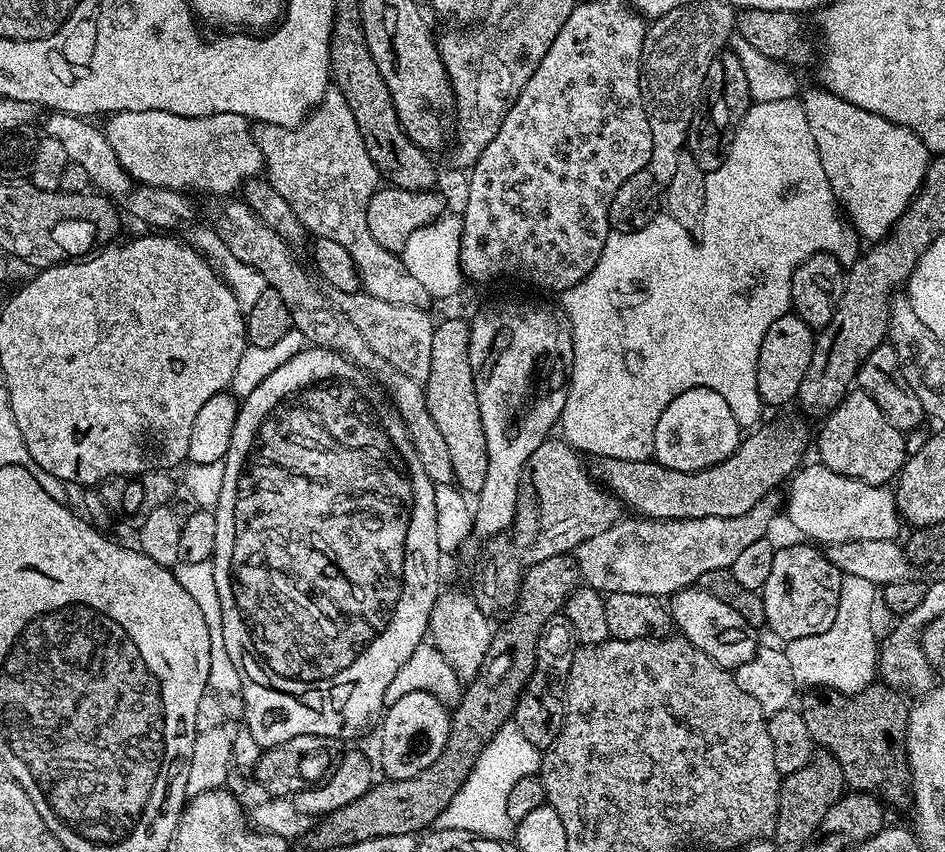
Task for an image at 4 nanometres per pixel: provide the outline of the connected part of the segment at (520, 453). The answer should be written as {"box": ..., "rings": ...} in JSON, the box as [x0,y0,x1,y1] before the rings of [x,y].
{"box":[470,300,574,538],"rings":[[[496,300],[493,304],[484,304],[476,312],[476,317],[470,320],[470,366],[474,374],[474,386],[478,394],[478,410],[482,418],[482,434],[486,434],[486,479],[482,490],[474,496],[474,532],[480,538],[499,536],[507,533],[514,522],[514,514],[518,506],[518,486],[522,482],[522,470],[526,466],[526,458],[542,446],[544,440],[553,435],[554,429],[559,425],[560,415],[566,406],[566,394],[568,384],[572,380],[572,359],[574,358],[574,338],[572,327],[568,321],[568,315],[564,313],[563,307],[552,304],[535,304],[532,300]]]}

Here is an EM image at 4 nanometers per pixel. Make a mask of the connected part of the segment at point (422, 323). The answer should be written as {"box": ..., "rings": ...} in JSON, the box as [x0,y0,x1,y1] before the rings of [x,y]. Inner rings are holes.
{"box":[330,290,436,382],"rings":[[[363,290],[359,292],[333,291],[330,299],[342,314],[346,314],[346,318],[350,318],[350,322],[354,322],[358,334],[366,338],[366,346],[370,346],[370,350],[374,350],[378,358],[386,358],[386,362],[390,362],[390,366],[406,374],[406,378],[421,382],[427,380],[430,374],[430,353],[434,343],[436,324],[424,313],[423,307],[386,302],[382,298],[374,298]]]}

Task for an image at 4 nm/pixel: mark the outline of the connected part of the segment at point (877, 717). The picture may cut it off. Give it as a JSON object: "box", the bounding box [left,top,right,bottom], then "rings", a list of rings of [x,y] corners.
{"box":[798,682,910,805],"rings":[[[873,682],[859,692],[841,694],[808,690],[798,700],[813,745],[831,752],[844,771],[844,782],[857,792],[879,794],[889,805],[905,803],[910,792],[908,775],[908,710],[901,693],[883,682]]]}

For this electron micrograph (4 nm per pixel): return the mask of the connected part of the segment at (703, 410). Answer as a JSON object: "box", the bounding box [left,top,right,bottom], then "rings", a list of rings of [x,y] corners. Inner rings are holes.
{"box":[652,388,741,472],"rings":[[[691,388],[678,394],[678,398],[674,398],[674,402],[670,402],[670,406],[666,406],[666,410],[662,410],[662,418],[658,418],[658,426],[654,430],[652,454],[656,463],[666,466],[670,470],[697,472],[730,458],[730,454],[734,454],[734,450],[740,445],[741,439],[740,423],[734,418],[734,410],[730,410],[726,398],[722,398],[722,394],[709,388]]]}

